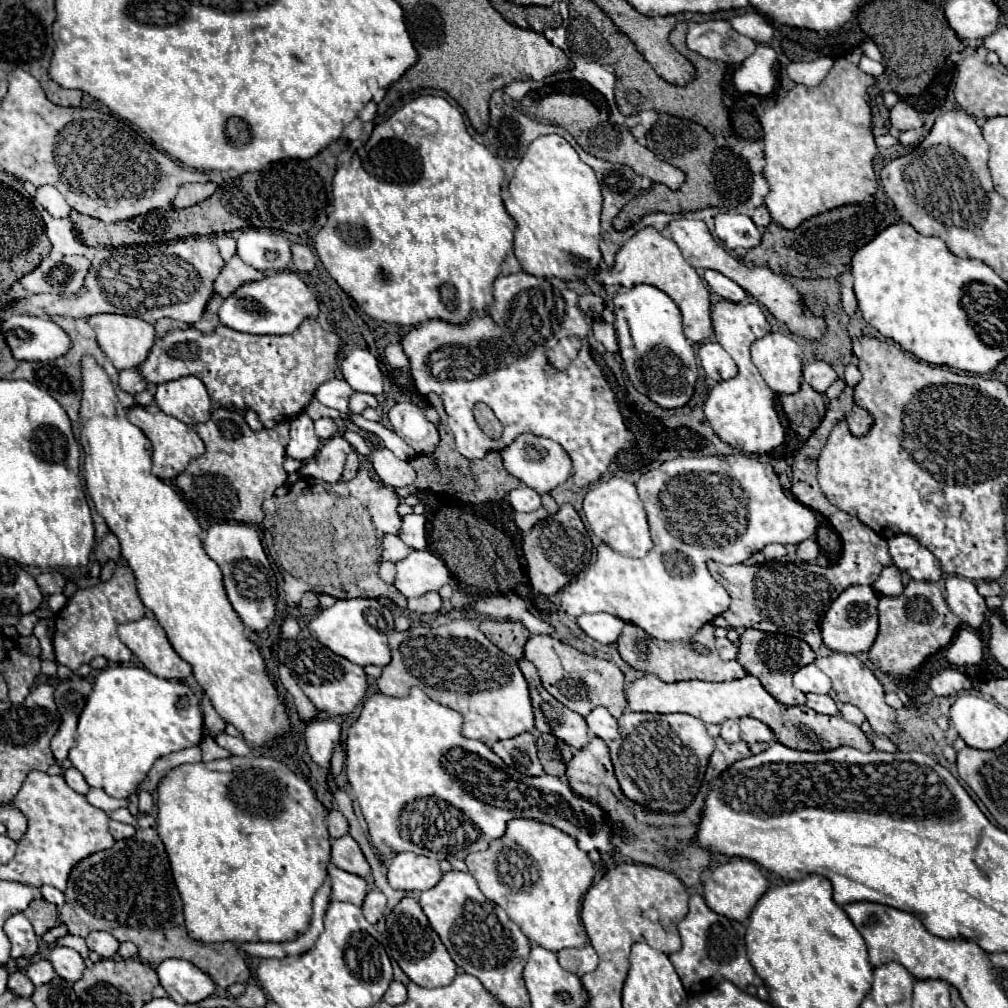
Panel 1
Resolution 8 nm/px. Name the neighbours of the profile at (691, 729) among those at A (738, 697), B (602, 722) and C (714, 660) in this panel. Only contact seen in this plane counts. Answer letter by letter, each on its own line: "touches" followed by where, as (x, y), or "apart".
A: touches (668, 713)
B: touches (619, 733)
C: apart

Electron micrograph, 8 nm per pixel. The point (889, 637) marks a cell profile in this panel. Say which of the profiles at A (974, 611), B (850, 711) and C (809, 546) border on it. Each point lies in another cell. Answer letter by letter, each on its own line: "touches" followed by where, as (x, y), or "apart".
A: touches (951, 610)
B: apart
C: apart

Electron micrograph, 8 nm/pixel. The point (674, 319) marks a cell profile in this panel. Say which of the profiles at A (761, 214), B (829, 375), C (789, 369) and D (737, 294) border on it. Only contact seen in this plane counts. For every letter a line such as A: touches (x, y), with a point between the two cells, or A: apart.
A: apart
B: apart
C: apart
D: apart

